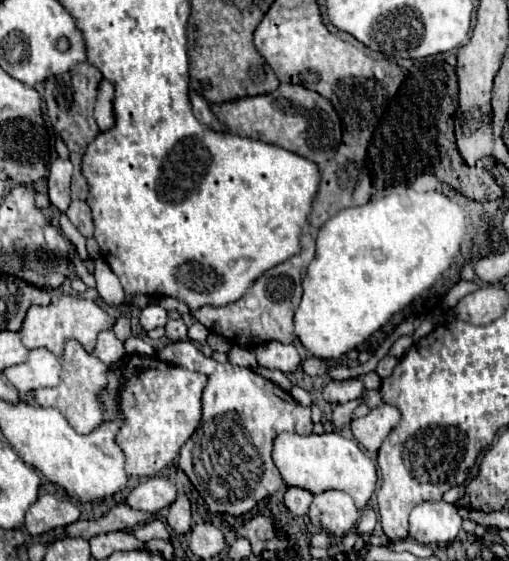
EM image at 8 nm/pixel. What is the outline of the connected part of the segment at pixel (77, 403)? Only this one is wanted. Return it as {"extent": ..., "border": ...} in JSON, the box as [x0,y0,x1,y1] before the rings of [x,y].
{"extent":[33,340,107,434],"border":[[[69,340],[65,344],[63,358],[63,382],[57,388],[41,388],[33,392],[33,398],[39,406],[59,408],[69,424],[79,434],[89,434],[103,422],[103,404],[99,400],[101,390],[107,388],[107,364],[103,364],[95,354],[85,352],[85,348],[77,340]]]}

